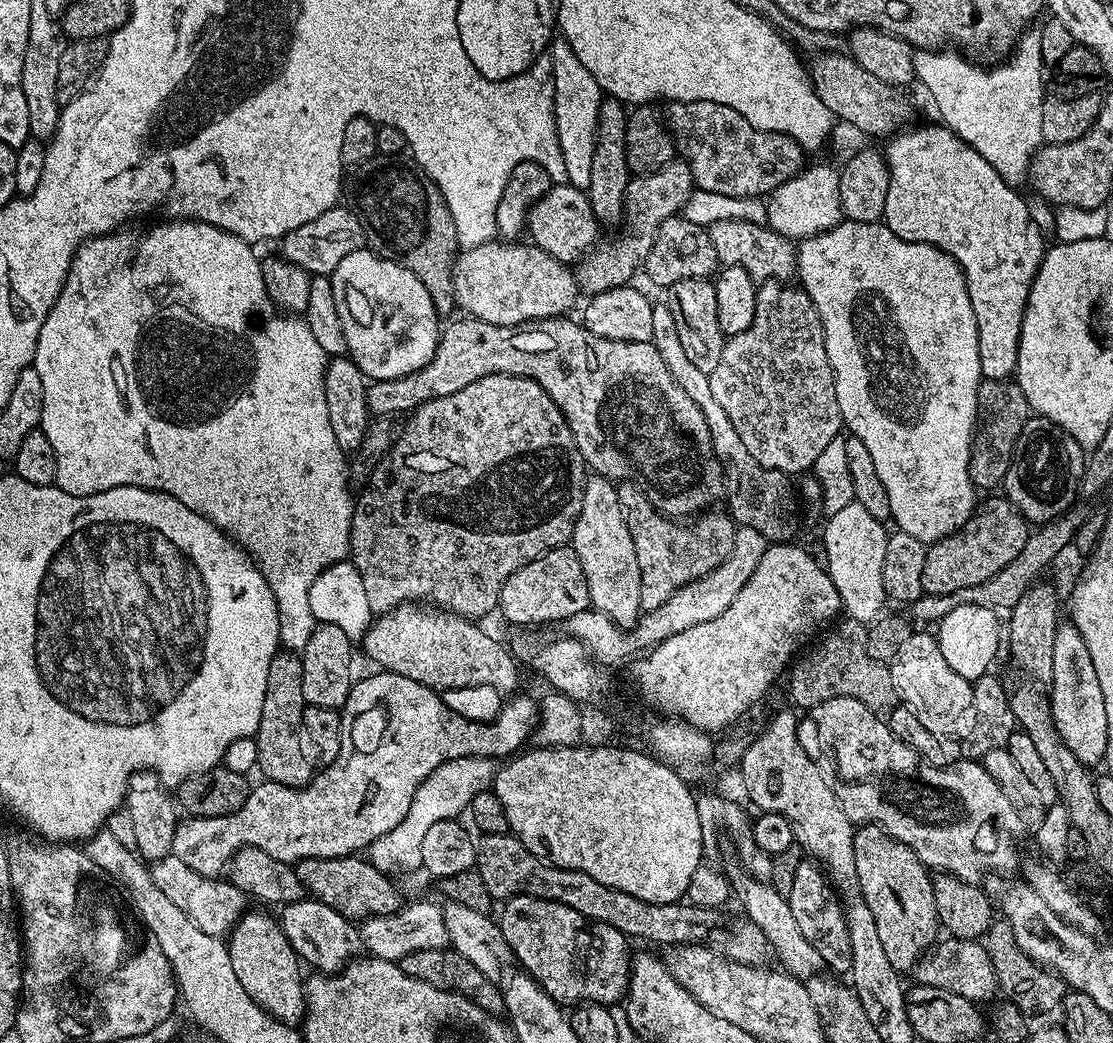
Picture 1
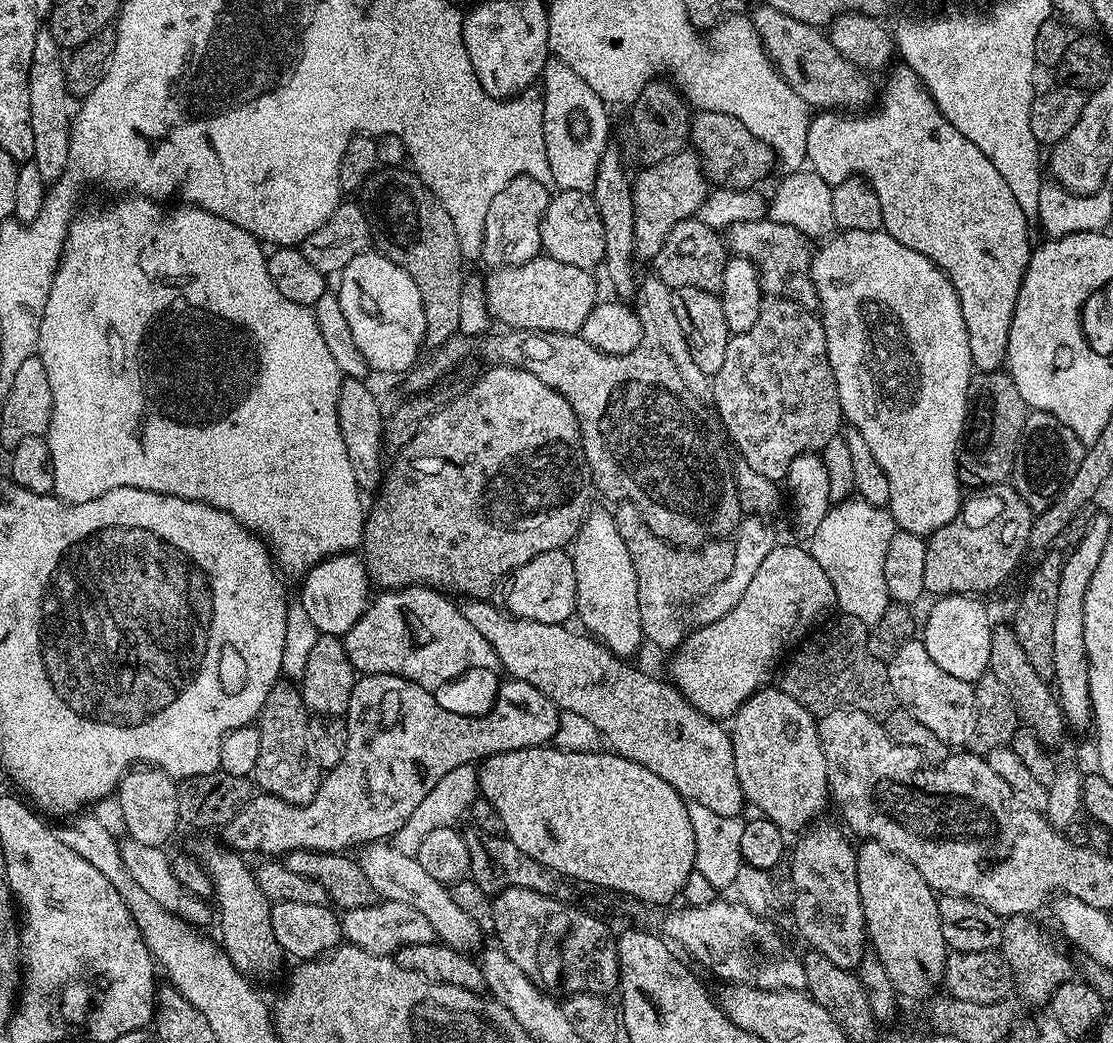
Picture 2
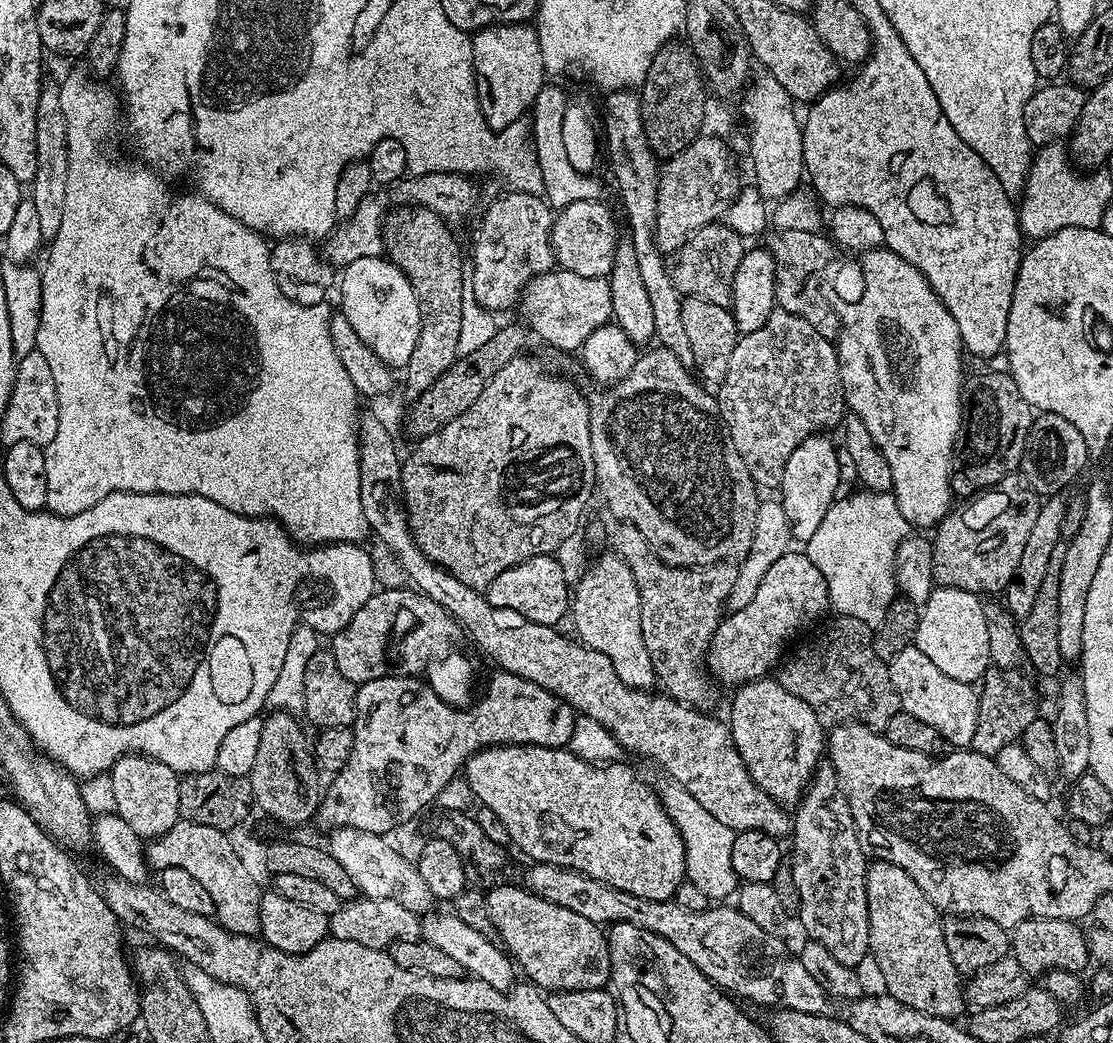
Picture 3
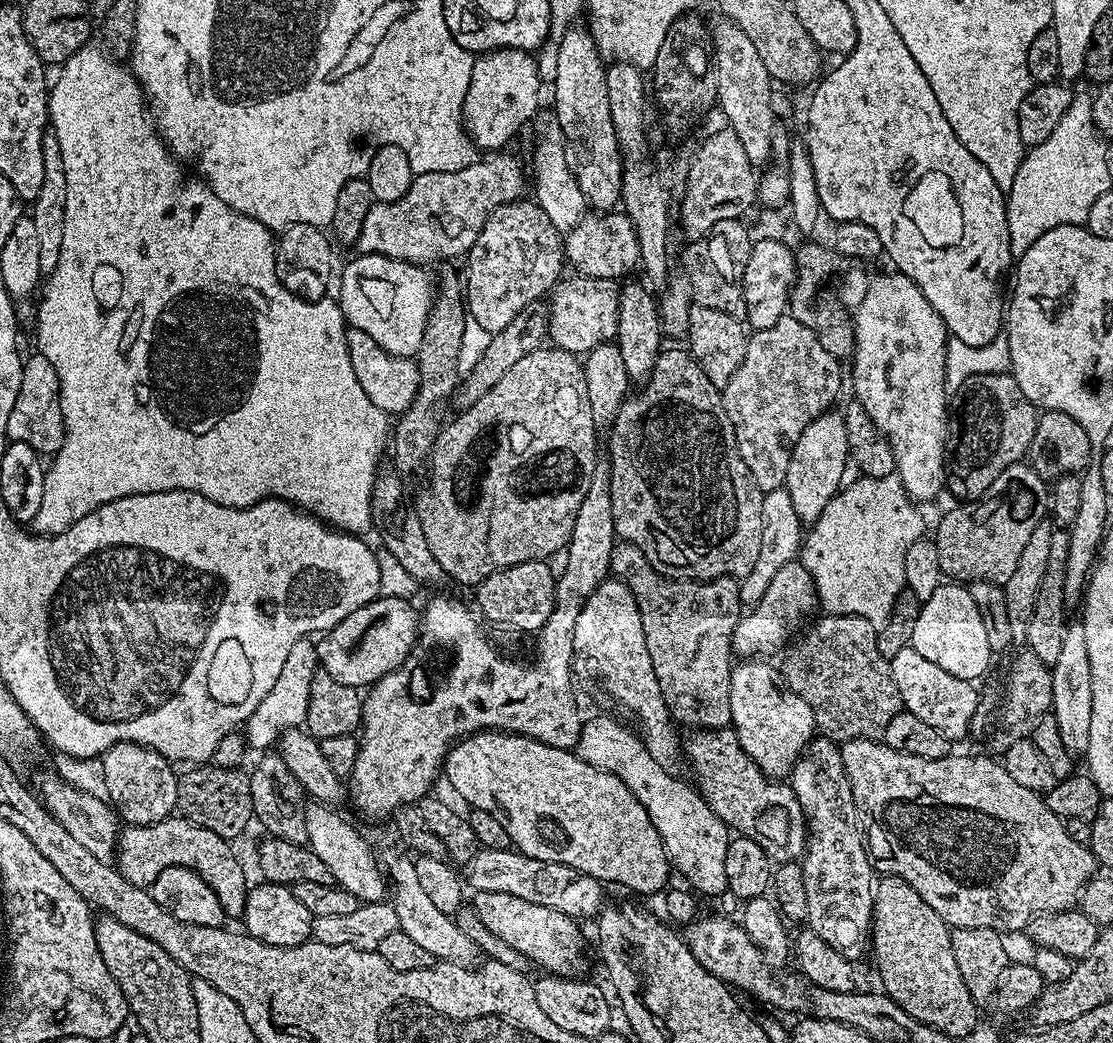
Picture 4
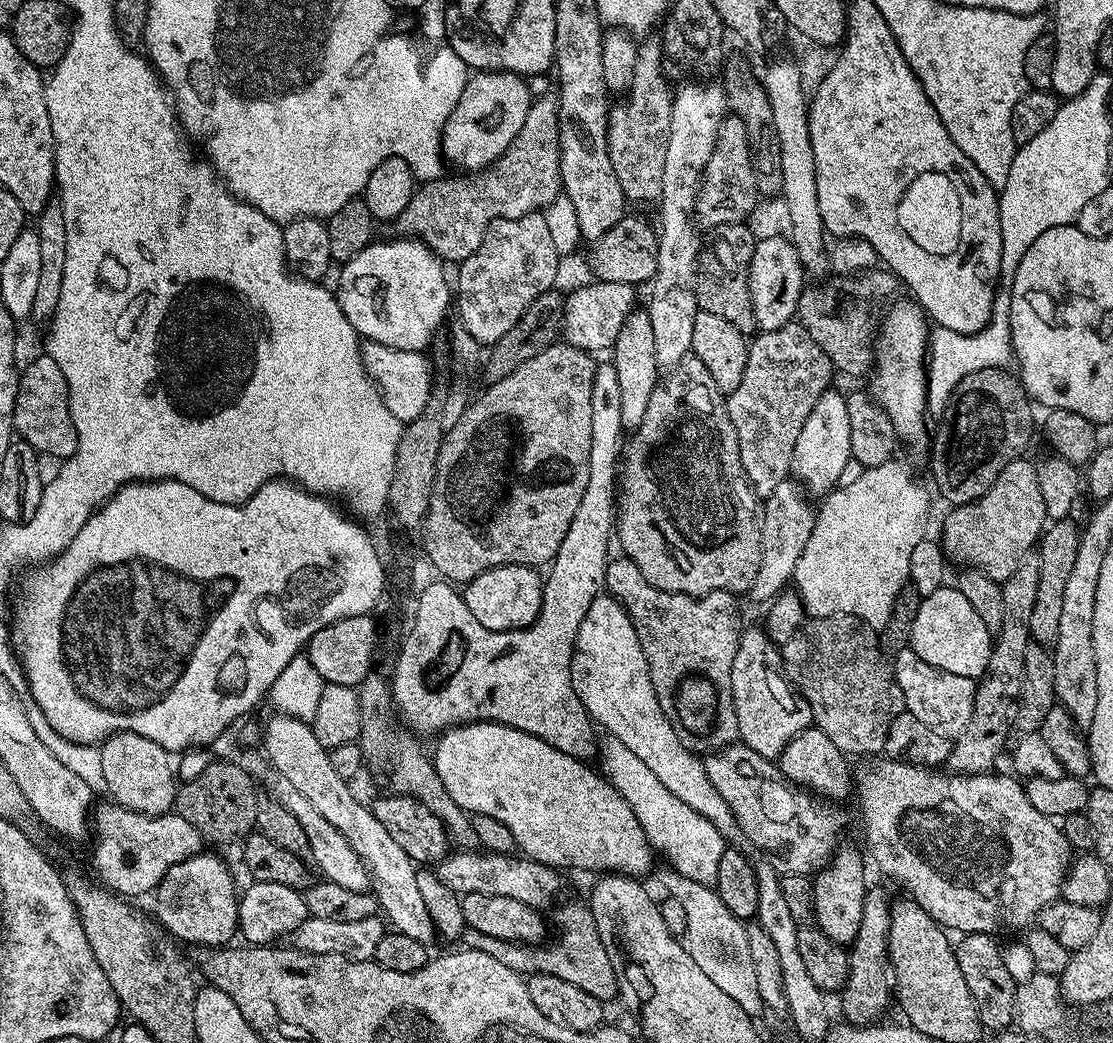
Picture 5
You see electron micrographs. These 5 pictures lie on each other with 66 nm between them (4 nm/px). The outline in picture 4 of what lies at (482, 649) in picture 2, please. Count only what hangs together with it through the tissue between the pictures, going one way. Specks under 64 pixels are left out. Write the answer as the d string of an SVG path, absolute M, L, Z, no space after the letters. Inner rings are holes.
M381 594L366 606L358 606L342 622L338 622L329 628L316 640L316 653L320 659L320 668L330 674L342 686L350 686L357 690L367 689L376 684L383 676L390 674L395 668L400 668L413 655L412 647L415 649L418 644L418 616L416 612L400 596L387 596Z

